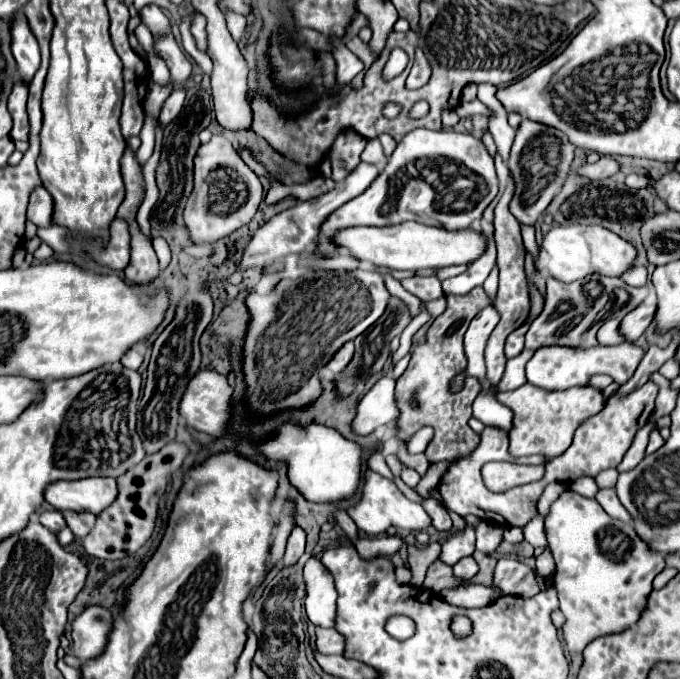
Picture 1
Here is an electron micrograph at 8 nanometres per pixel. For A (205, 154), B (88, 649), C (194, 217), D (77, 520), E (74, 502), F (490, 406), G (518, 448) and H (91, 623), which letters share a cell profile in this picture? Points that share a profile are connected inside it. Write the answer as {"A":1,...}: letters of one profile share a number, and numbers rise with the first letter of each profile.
{"A":1,"B":2,"C":1,"D":3,"E":4,"F":5,"G":6,"H":2}

